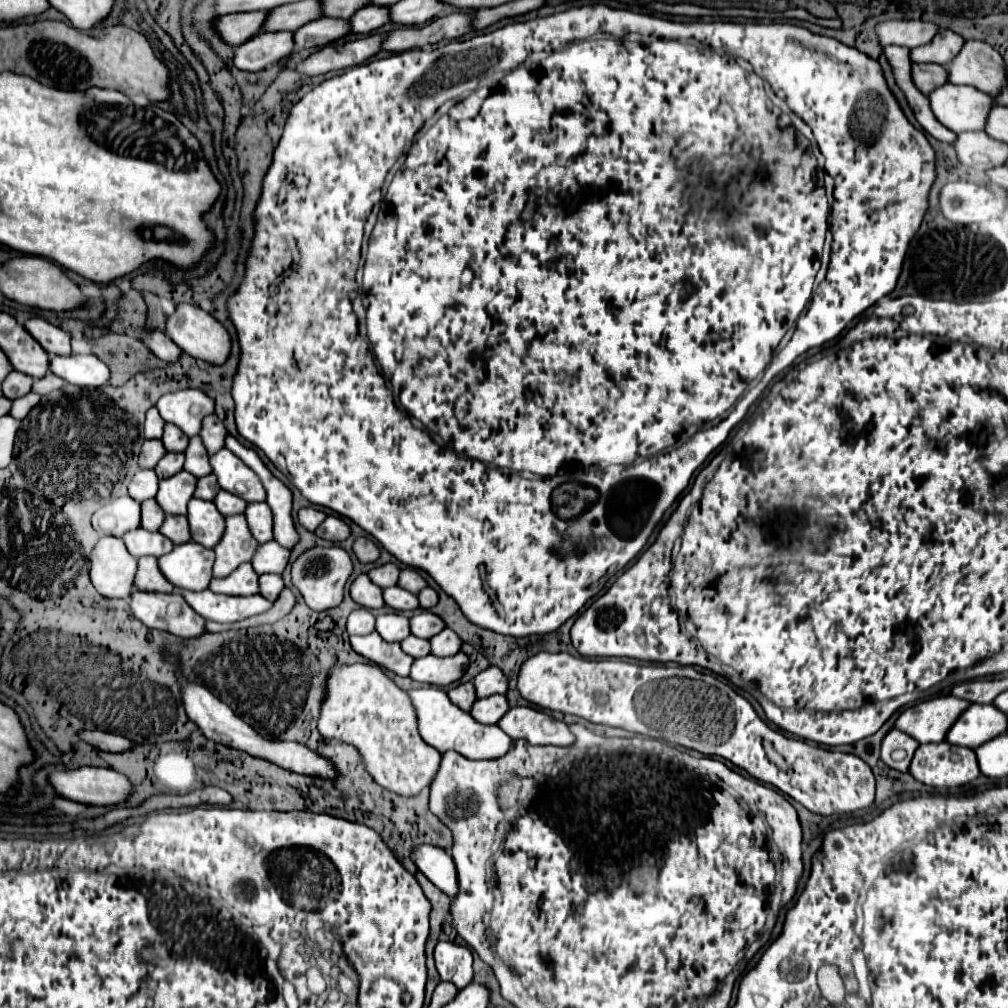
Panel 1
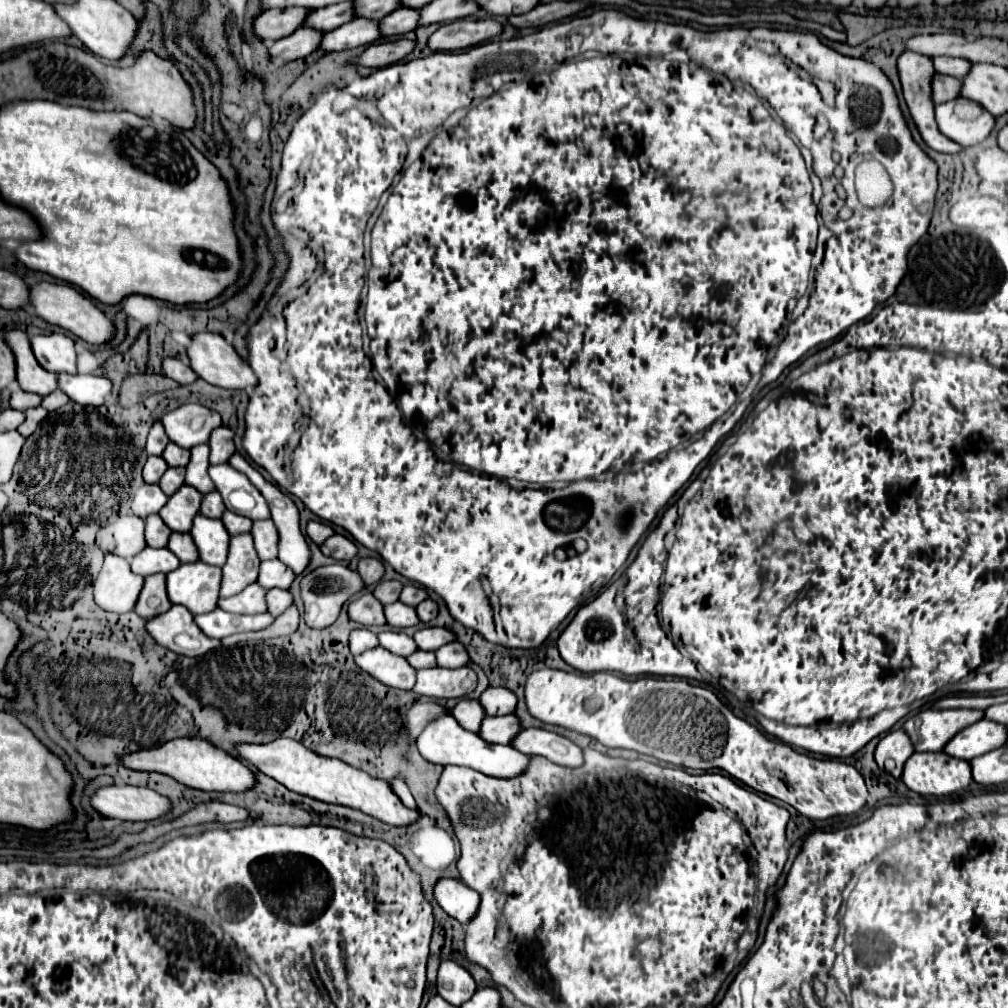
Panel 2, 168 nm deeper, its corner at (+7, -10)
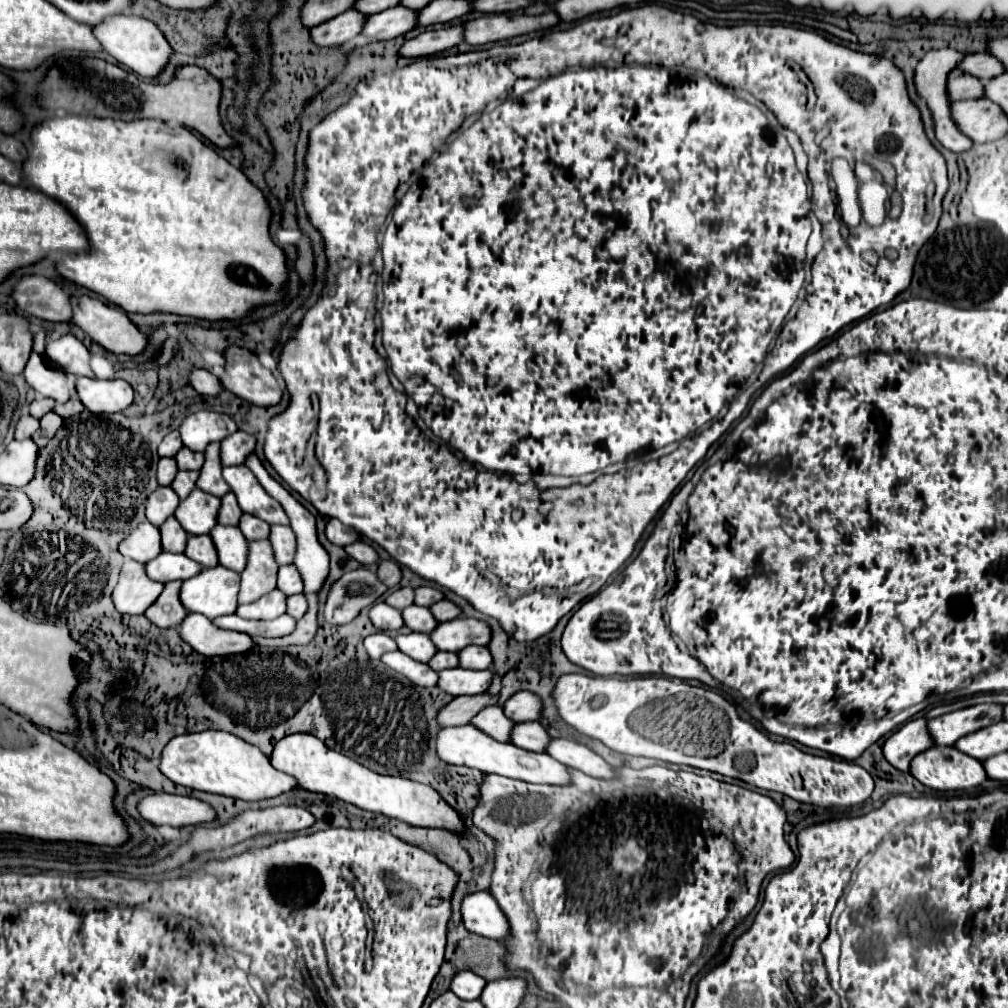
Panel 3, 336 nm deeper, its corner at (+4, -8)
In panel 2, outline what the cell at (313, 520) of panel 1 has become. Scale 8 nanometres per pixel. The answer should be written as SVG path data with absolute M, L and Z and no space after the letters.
M310 521L308 527L306 527L306 533L314 543L322 545L334 533L334 529L332 529L332 525L326 525L326 523L320 523L320 521Z

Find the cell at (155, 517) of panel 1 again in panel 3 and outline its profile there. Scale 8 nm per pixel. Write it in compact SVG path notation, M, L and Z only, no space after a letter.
M169 517L161 527L161 545L163 551L171 551L171 553L183 553L185 549L185 541L187 541L187 533L185 529L179 525L179 521L175 517Z

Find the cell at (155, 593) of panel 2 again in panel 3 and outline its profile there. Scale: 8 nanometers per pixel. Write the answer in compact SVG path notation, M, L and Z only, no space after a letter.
M179 581L165 583L161 595L145 611L145 617L157 627L177 627L179 621L183 621L185 609L179 601L179 585L181 585Z

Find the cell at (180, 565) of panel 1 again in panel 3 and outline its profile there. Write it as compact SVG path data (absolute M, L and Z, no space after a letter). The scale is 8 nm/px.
M215 565L201 569L195 577L189 577L181 585L179 599L187 611L201 613L209 619L235 613L239 591L239 573Z

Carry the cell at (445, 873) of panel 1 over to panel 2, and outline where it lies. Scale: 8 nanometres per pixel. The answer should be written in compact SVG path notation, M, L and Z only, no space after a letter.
M440 879L434 887L436 901L440 907L454 919L458 919L462 925L476 915L480 905L480 895L476 891L468 889L462 881L456 879Z

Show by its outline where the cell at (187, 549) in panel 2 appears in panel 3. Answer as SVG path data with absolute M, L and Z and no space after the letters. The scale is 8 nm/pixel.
M189 535L187 537L185 555L189 559L201 563L203 567L213 567L217 563L215 545L211 545L211 537L209 535Z

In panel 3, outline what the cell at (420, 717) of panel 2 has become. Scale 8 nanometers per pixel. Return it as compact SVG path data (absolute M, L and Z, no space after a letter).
M471 695L471 697L455 697L451 703L447 703L445 707L439 709L437 713L437 723L441 727L449 727L449 725L465 725L471 721L471 717L483 709L485 705L493 705L497 703L497 697L493 695Z

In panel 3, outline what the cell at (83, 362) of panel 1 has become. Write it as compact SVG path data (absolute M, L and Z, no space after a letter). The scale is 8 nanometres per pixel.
M77 377L77 395L91 413L123 411L133 401L133 389L123 379Z

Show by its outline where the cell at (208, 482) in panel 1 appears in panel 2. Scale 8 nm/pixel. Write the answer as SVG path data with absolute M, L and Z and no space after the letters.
M212 491L212 493L204 495L204 501L202 501L200 511L202 511L202 515L206 515L206 517L222 519L226 507L224 507L224 503L222 503L222 499L220 499L220 493L218 493L218 491Z

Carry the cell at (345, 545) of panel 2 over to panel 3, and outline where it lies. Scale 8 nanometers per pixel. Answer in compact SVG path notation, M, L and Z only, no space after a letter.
M355 541L353 545L345 545L343 547L345 553L349 557L353 557L355 561L359 561L361 565L371 565L371 563L377 563L377 553L371 545L363 543L363 541Z

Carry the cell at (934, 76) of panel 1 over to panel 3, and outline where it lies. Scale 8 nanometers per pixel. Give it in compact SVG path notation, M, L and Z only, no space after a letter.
M953 69L947 77L947 93L949 93L951 101L979 99L979 97L983 97L983 83L973 75Z

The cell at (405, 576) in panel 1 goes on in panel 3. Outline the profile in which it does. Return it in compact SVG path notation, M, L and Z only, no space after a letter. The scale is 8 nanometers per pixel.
M417 587L415 589L415 605L429 607L441 599L443 599L443 593L439 589L433 589L433 587Z

